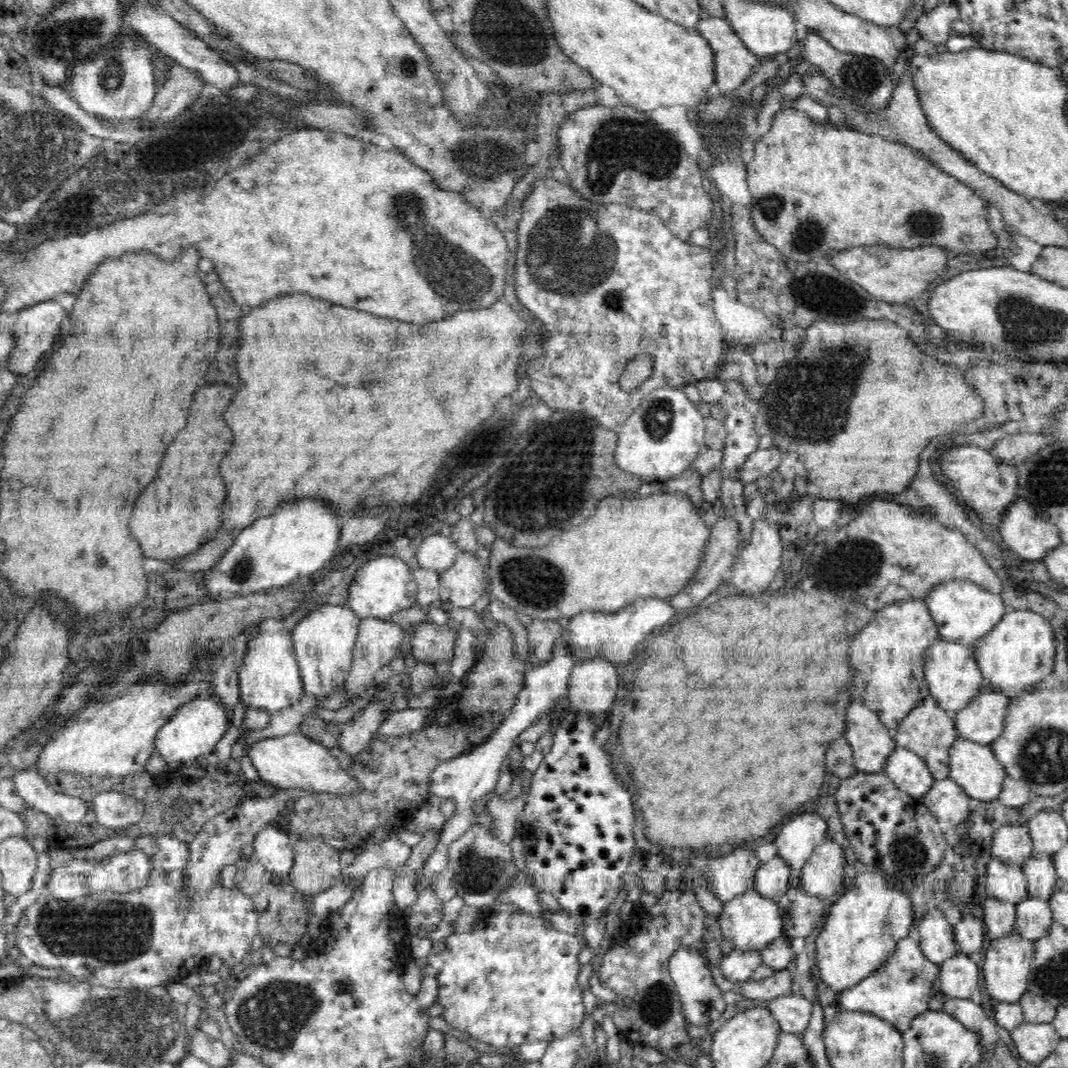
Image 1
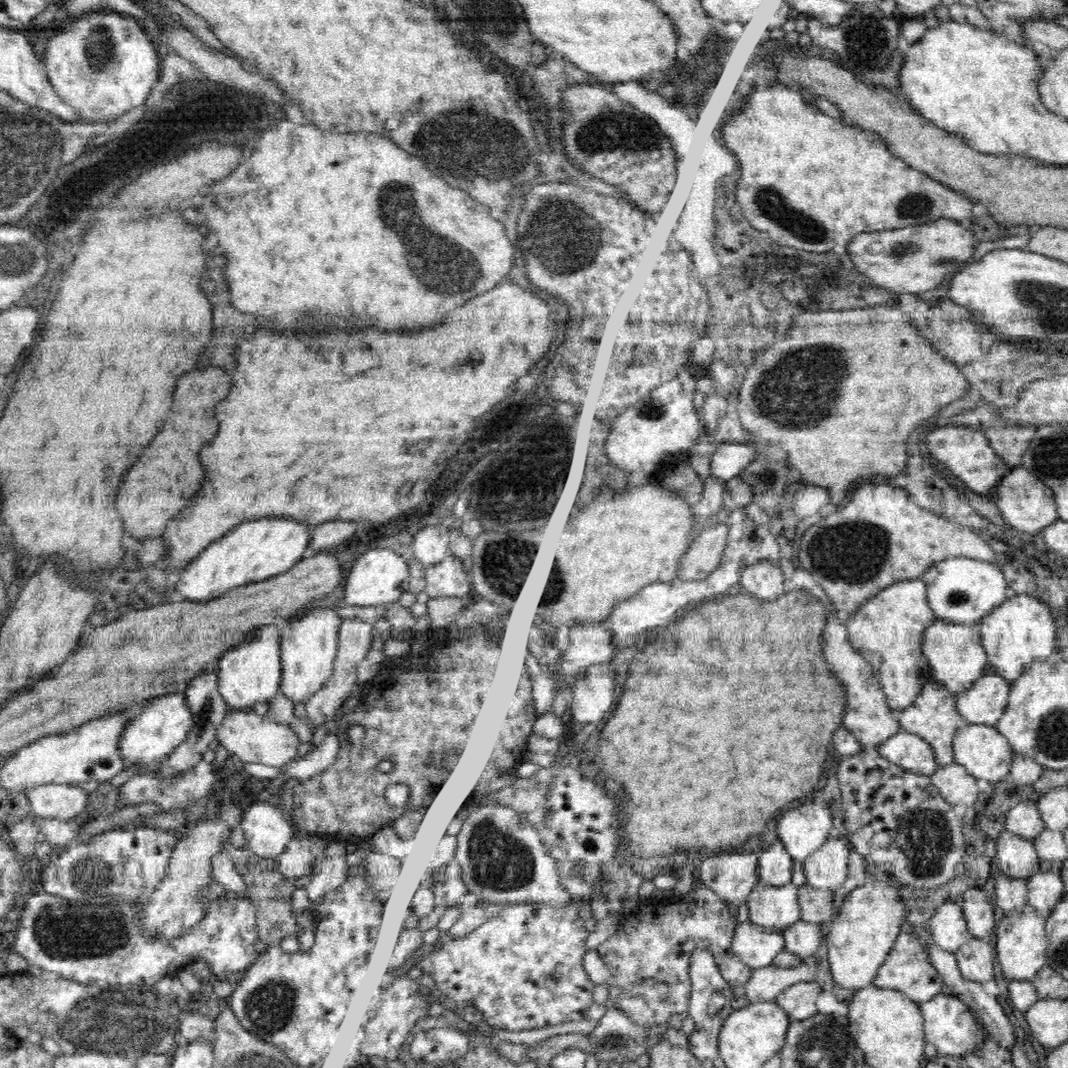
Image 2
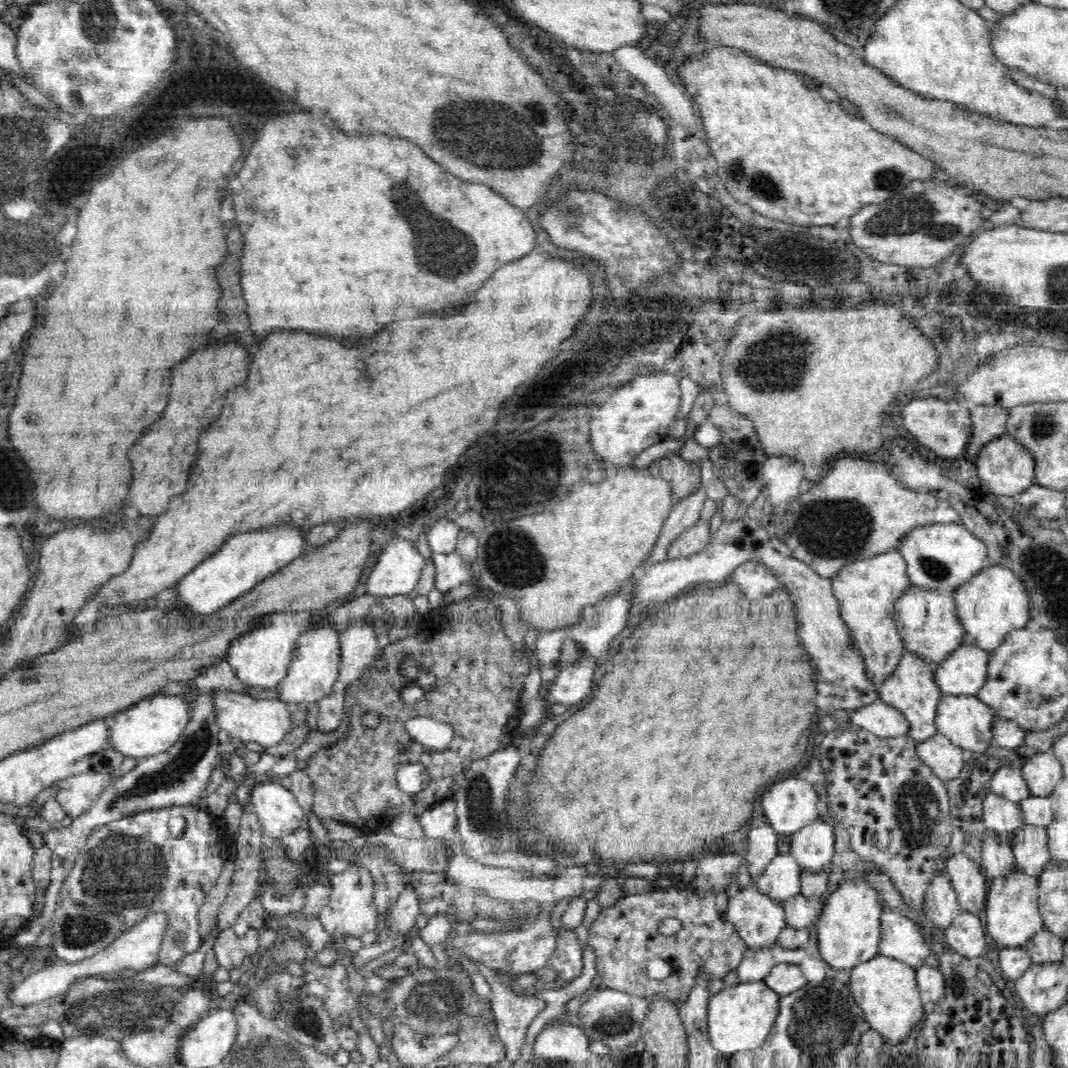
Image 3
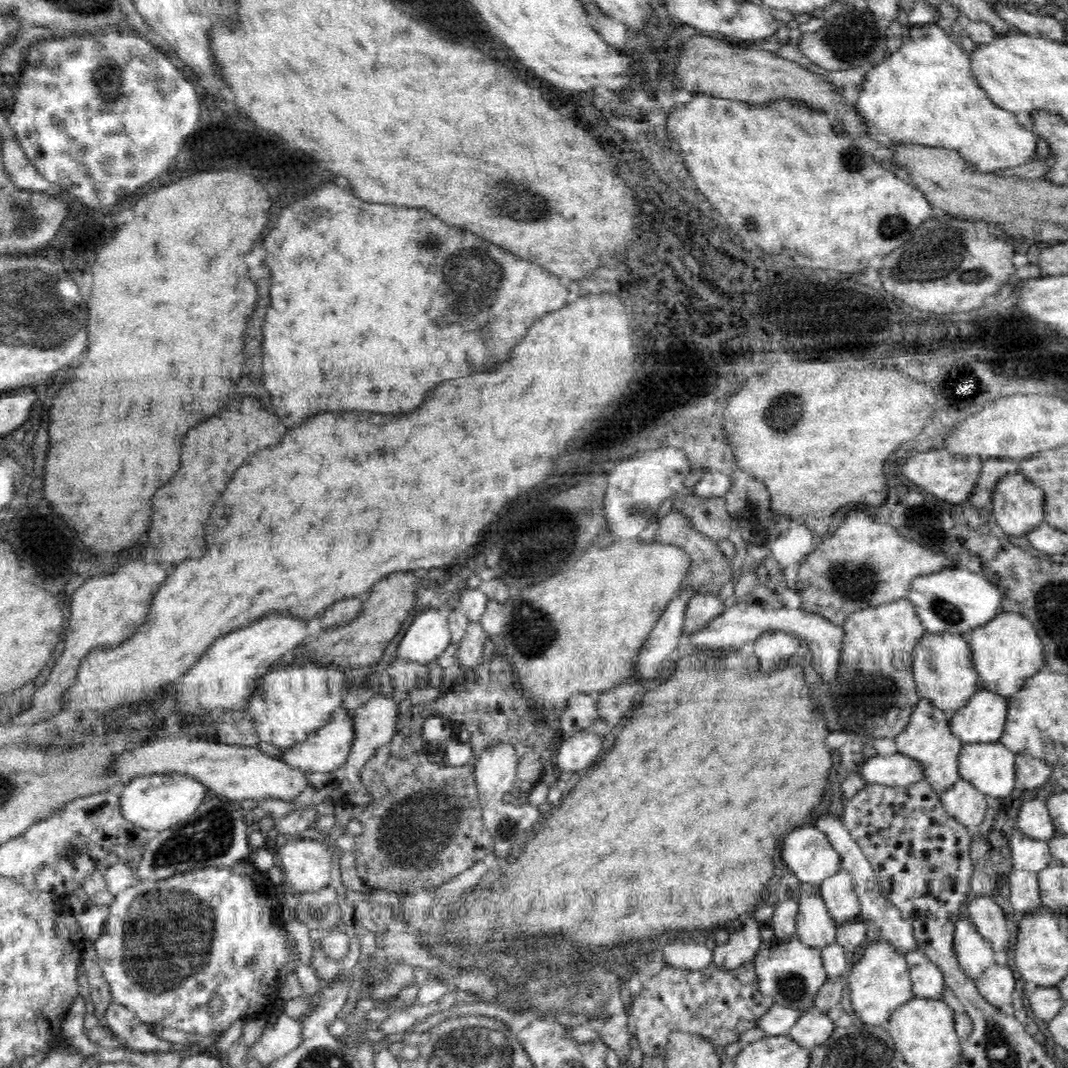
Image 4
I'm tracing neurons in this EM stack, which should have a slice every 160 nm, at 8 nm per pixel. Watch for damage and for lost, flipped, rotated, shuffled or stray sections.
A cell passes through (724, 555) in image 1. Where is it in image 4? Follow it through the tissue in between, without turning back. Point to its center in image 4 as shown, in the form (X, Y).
(701, 609)

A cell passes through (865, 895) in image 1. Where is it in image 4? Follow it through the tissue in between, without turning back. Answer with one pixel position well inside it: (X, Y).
(879, 984)

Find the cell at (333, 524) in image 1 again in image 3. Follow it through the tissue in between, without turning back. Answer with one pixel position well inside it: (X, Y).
(247, 558)

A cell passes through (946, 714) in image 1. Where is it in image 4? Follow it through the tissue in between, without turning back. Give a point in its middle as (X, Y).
(929, 739)

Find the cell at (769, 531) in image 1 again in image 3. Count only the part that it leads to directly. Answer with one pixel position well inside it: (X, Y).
(754, 579)

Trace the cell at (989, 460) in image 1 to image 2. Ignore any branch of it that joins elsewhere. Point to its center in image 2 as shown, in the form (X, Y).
(969, 455)

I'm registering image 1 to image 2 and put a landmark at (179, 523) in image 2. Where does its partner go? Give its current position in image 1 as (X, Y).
(192, 536)

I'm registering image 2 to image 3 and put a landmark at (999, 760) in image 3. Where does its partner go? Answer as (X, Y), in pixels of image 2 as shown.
(1009, 793)

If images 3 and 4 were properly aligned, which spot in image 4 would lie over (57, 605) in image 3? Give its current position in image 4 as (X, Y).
(83, 671)

